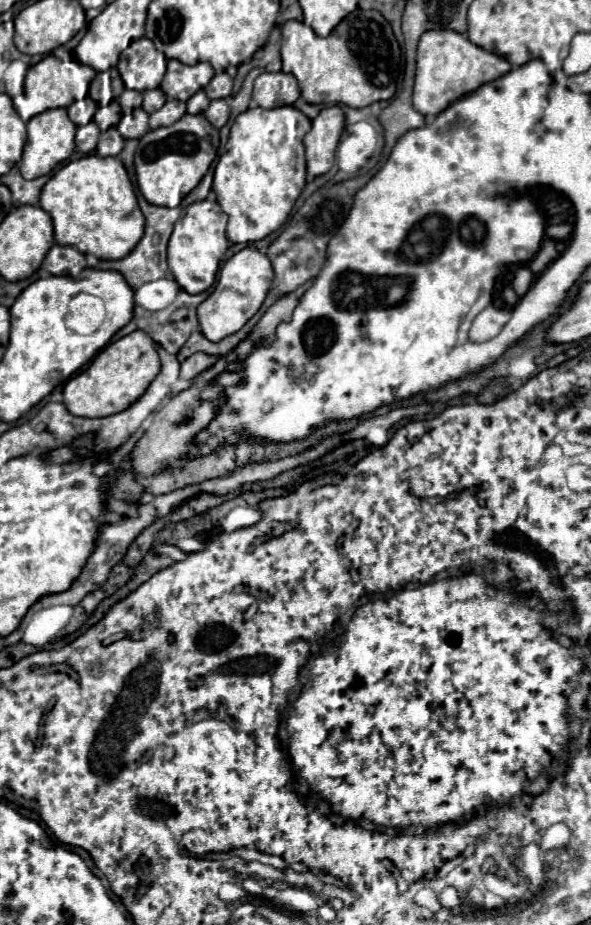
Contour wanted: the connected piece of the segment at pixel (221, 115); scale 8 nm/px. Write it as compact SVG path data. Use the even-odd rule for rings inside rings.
M215 99L211 101L211 105L205 111L205 117L209 119L209 123L217 129L221 129L227 121L229 121L229 105L225 99Z

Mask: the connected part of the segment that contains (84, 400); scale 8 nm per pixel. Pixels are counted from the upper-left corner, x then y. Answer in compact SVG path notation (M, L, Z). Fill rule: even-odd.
M133 331L107 345L87 369L67 381L63 389L63 403L73 415L79 417L109 417L135 403L147 391L149 383L157 377L159 371L161 363L155 343L145 331Z

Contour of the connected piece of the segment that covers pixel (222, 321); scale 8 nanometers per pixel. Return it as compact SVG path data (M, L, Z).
M245 247L239 253L235 253L221 267L215 291L197 309L197 319L203 335L209 341L221 341L237 333L263 305L267 291L271 287L271 281L273 281L273 267L263 253L259 253L253 247Z

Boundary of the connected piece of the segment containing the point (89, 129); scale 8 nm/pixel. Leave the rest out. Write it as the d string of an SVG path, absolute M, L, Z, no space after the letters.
M93 121L77 129L77 135L75 135L77 151L81 151L81 153L93 153L95 147L97 147L97 141L99 141L99 127Z

